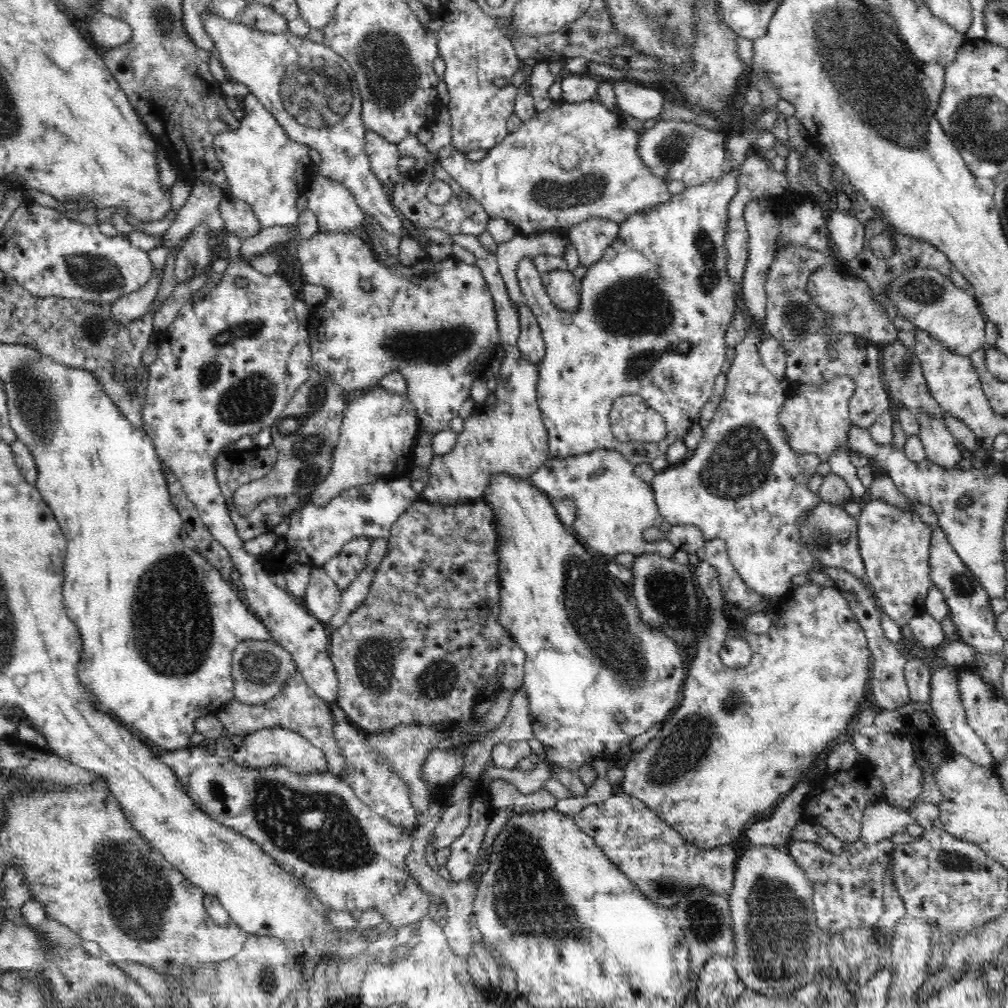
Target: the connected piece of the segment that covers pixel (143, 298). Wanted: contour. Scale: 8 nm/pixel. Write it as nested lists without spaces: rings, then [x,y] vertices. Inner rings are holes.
[[[152,272],[150,280],[143,287],[136,292],[121,296],[111,304],[113,317],[120,326],[138,320],[138,316],[144,316],[150,310],[150,306],[154,304],[158,286],[160,286],[160,278]]]

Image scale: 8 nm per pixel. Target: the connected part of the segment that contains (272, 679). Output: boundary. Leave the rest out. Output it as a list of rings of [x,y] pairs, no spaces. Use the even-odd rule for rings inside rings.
[[[244,640],[233,653],[232,678],[235,699],[242,704],[262,704],[274,698],[295,675],[297,664],[292,655],[276,641]]]

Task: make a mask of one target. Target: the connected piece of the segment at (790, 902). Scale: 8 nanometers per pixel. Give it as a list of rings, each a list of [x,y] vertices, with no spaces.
[[[776,845],[745,849],[733,877],[729,903],[738,977],[745,990],[792,998],[795,990],[819,979],[818,948],[825,937],[816,920],[812,884],[787,847]]]

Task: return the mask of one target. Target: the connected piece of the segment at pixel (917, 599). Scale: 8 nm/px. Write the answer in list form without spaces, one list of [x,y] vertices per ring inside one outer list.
[[[867,499],[864,508],[862,508],[860,515],[857,519],[858,527],[858,538],[859,538],[859,547],[860,552],[864,561],[865,573],[867,575],[868,581],[870,581],[871,586],[876,594],[876,598],[879,600],[882,610],[894,620],[899,626],[904,627],[910,623],[910,620],[914,616],[920,616],[920,614],[926,613],[925,600],[929,591],[933,588],[933,582],[930,574],[930,547],[931,547],[931,536],[933,533],[932,527],[926,526],[925,522],[920,518],[920,515],[916,512],[905,511],[904,509],[898,509],[896,506],[889,504],[888,502],[882,499]]]

